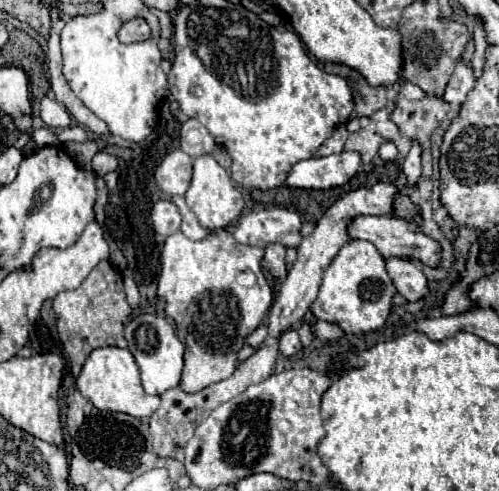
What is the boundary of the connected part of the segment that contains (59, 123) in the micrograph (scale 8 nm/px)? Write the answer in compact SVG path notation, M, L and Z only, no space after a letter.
M51 100L41 102L41 118L51 128L67 128L71 124L67 108L63 104L51 102Z

